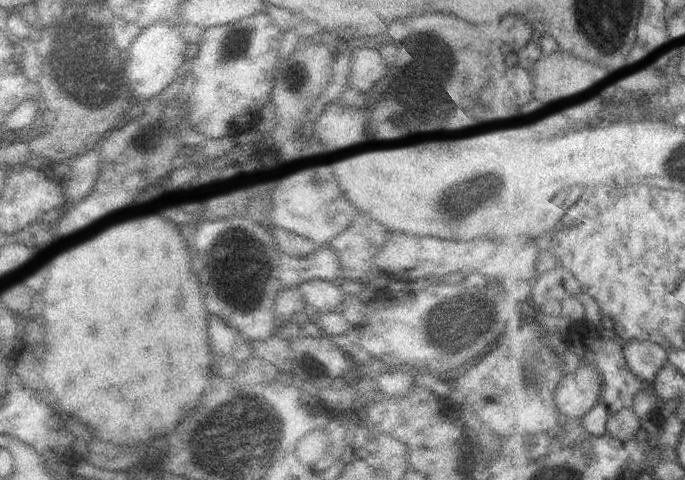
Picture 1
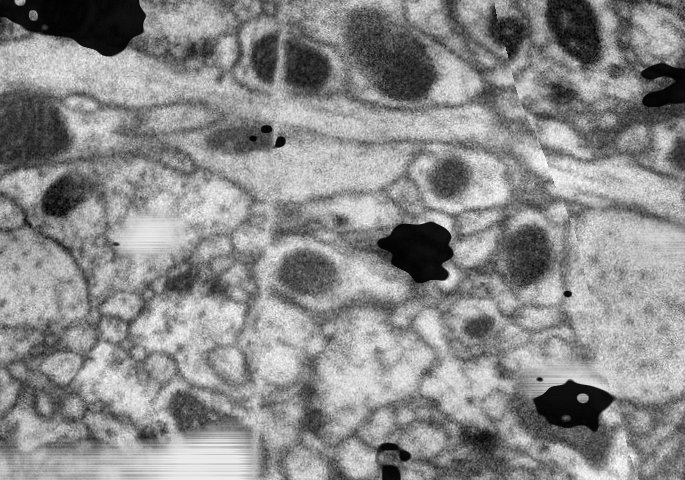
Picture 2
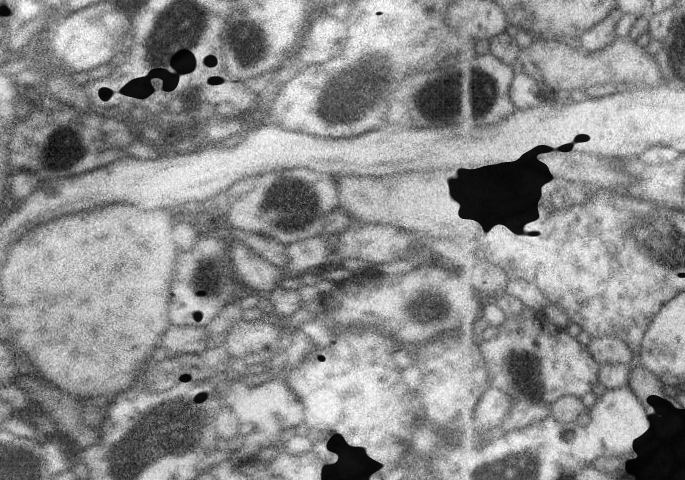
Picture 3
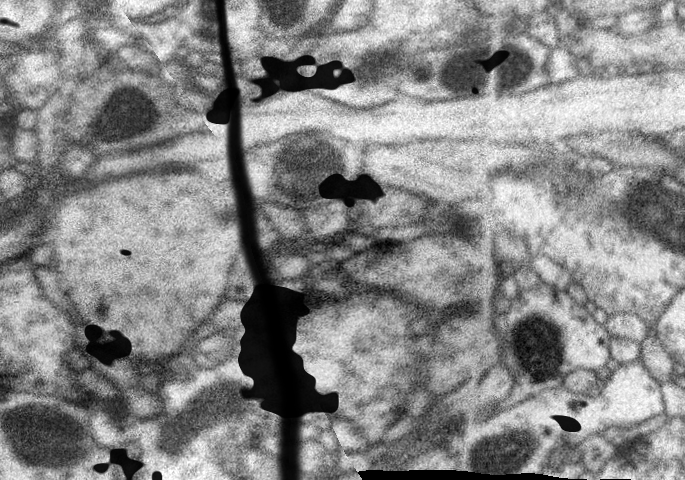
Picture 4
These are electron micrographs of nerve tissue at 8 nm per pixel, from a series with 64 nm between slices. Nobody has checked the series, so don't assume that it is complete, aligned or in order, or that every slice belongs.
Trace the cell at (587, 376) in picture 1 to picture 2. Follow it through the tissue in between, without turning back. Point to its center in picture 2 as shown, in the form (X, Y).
(228, 362)

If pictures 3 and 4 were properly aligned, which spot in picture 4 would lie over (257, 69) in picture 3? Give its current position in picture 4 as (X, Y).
(287, 30)

